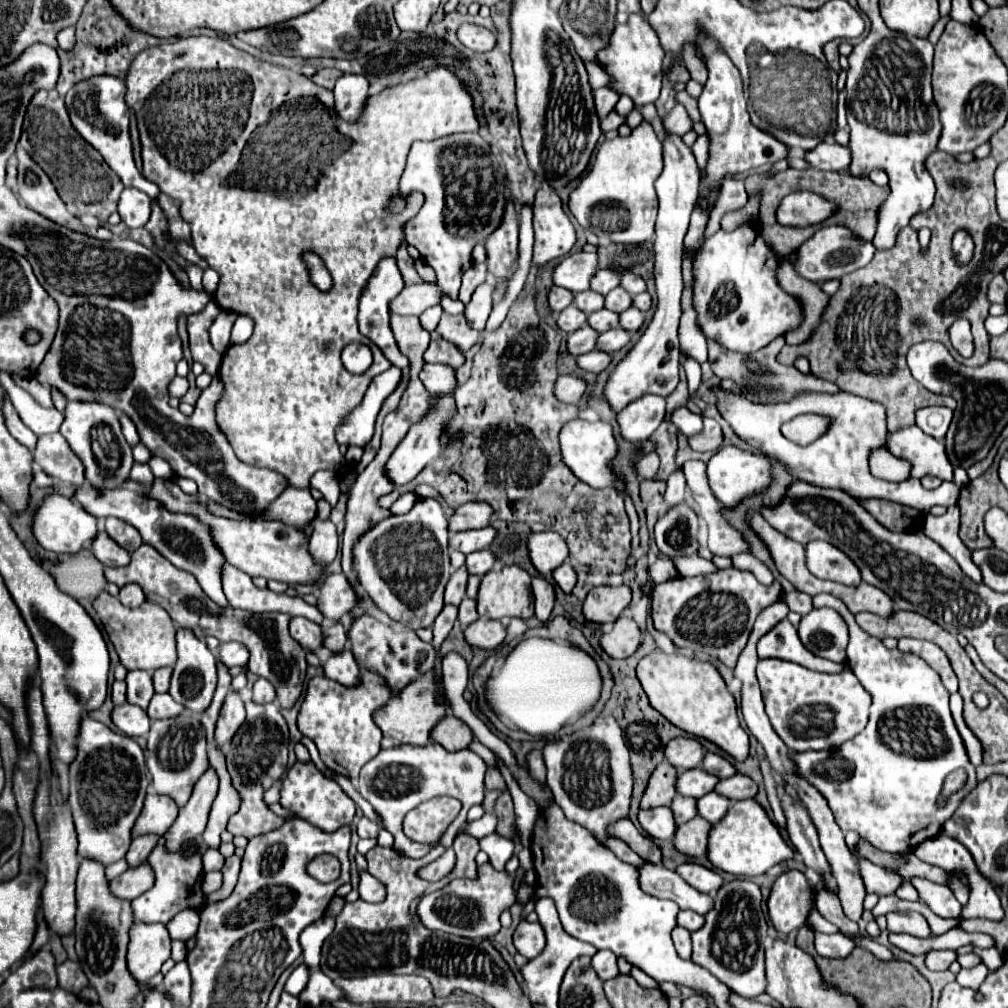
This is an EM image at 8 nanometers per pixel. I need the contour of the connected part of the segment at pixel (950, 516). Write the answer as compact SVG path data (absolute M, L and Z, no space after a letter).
M948 507L946 515L924 515L924 525L922 525L922 533L926 533L930 539L934 539L936 543L940 543L942 549L946 549L960 565L960 569L976 583L982 581L980 569L976 567L976 563L972 563L972 551L962 543L962 539L958 537L958 525L960 525L960 513L958 507Z

